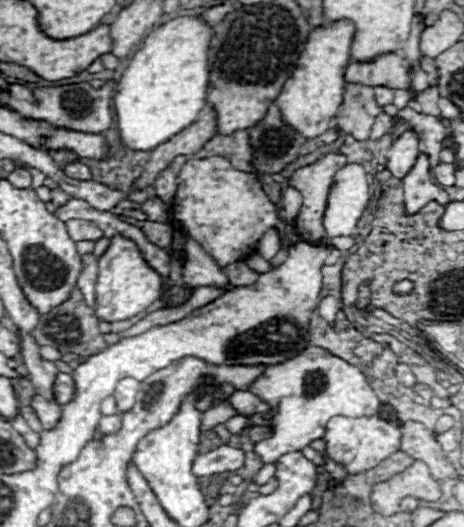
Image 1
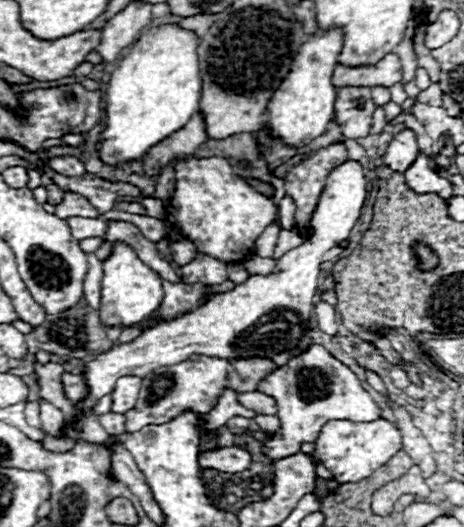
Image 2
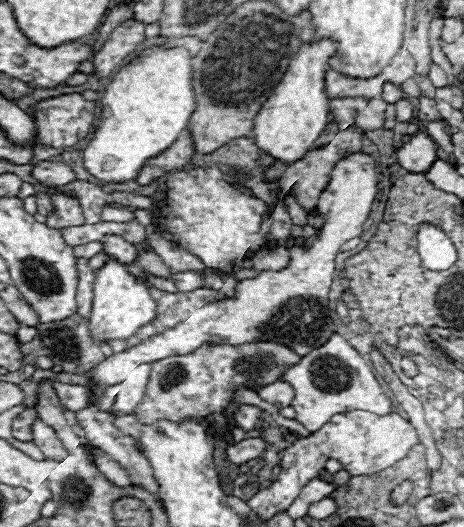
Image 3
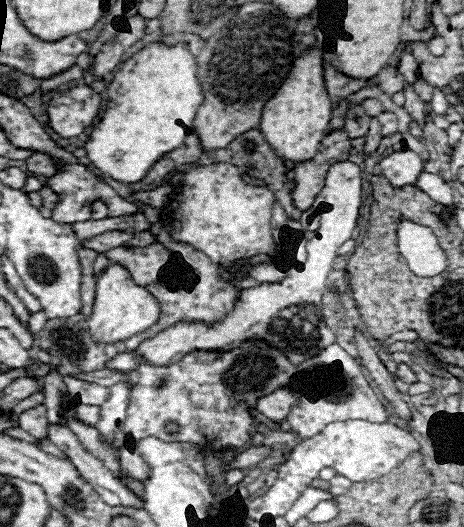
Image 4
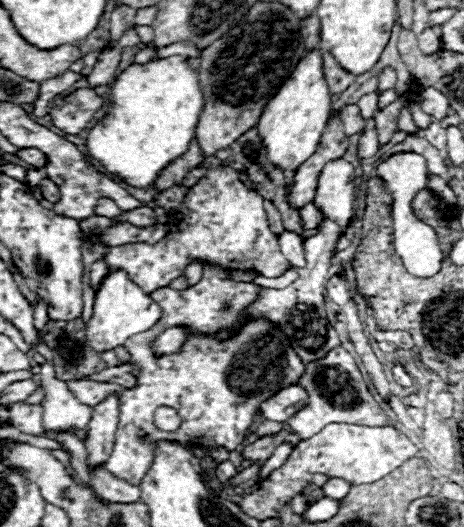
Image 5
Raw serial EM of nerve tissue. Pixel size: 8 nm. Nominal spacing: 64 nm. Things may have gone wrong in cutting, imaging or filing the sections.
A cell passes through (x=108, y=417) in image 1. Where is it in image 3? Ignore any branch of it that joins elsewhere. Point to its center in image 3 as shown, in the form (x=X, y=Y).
(x=182, y=452)

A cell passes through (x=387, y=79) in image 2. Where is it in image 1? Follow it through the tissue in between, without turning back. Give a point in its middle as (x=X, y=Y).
(x=385, y=70)

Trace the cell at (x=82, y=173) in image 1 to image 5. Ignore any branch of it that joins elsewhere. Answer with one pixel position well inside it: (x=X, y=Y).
(x=34, y=156)

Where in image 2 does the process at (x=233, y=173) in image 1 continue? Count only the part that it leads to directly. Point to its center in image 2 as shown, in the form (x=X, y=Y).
(x=221, y=215)

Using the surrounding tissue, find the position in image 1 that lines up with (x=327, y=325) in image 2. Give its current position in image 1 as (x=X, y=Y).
(x=333, y=325)

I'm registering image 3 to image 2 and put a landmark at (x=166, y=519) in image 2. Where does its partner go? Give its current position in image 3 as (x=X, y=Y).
(x=179, y=513)

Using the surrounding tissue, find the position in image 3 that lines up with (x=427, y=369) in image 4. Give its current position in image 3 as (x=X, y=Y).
(x=432, y=362)

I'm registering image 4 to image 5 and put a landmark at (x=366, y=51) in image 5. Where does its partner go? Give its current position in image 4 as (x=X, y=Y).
(x=368, y=60)

